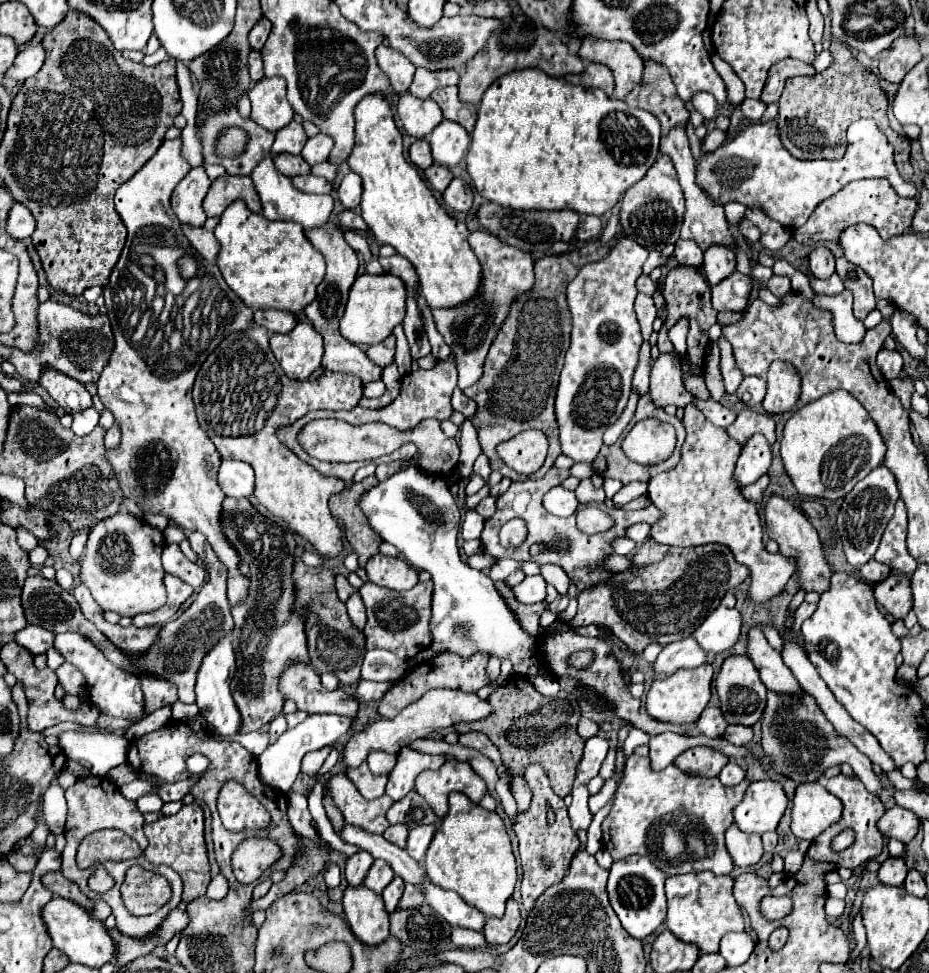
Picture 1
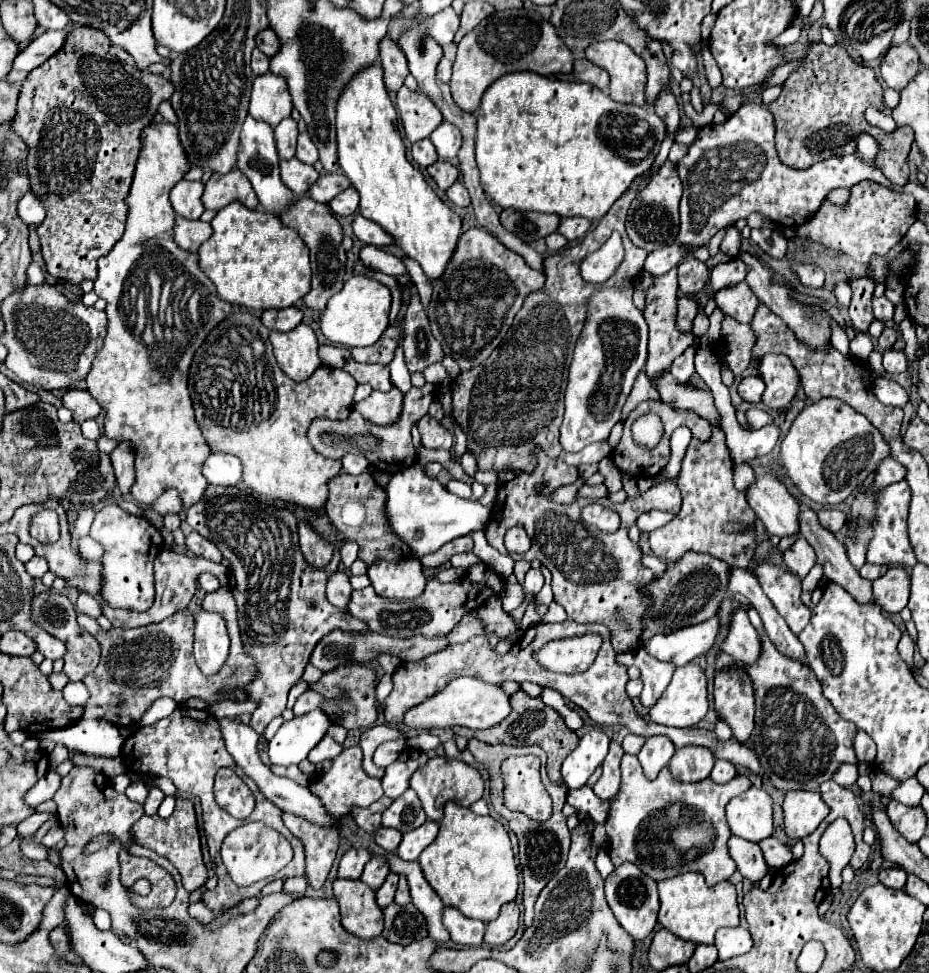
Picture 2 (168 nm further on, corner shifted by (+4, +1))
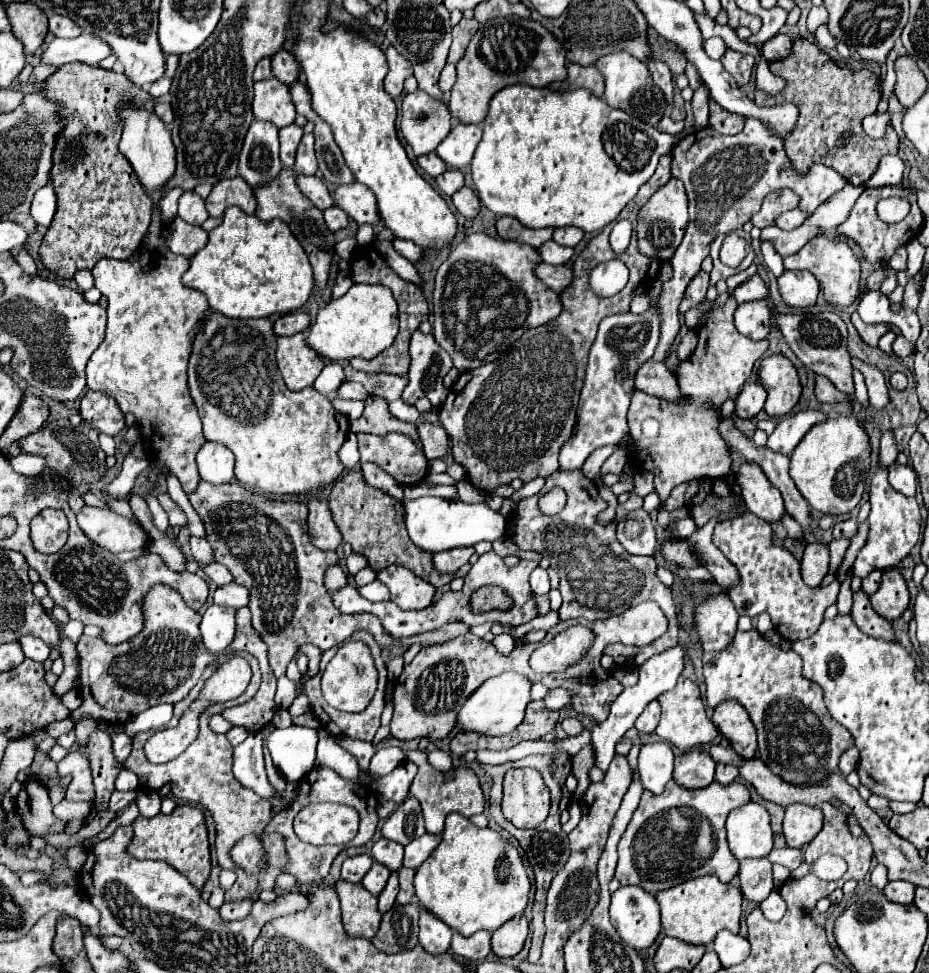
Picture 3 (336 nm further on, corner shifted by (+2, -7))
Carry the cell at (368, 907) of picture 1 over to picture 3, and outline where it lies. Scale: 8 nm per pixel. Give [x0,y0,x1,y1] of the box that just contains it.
[335,879,381,939]

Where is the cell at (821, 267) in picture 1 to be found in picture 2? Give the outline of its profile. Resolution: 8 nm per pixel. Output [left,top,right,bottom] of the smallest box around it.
[795,265,825,287]

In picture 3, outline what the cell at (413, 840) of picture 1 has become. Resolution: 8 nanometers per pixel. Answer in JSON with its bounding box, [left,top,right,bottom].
[403,833,441,869]

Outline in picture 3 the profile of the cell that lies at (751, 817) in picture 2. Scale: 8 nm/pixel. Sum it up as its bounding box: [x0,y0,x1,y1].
[727,801,773,859]

